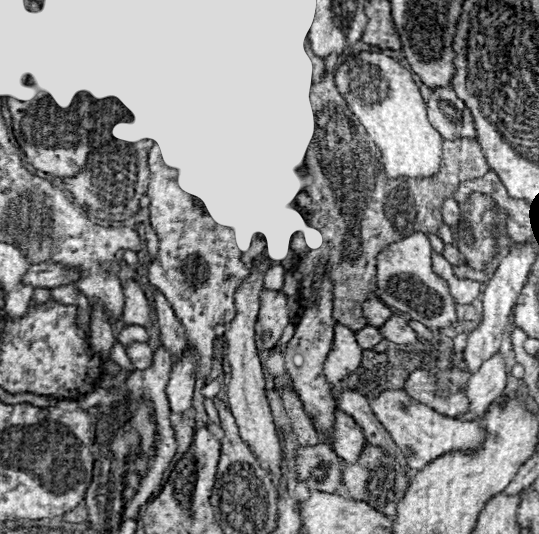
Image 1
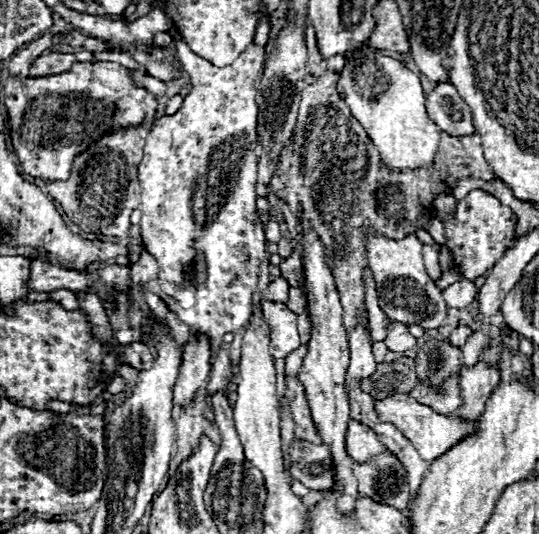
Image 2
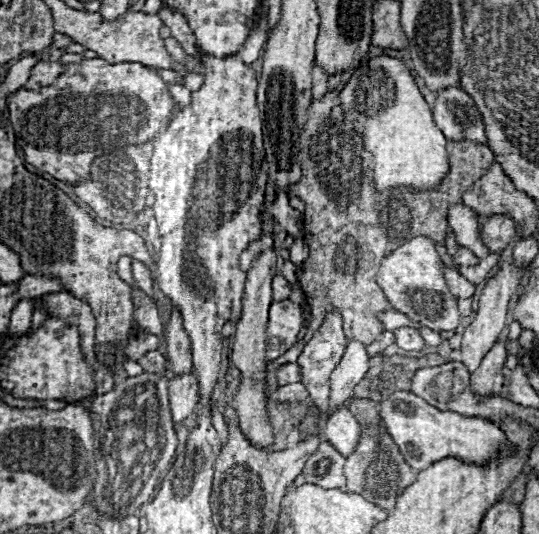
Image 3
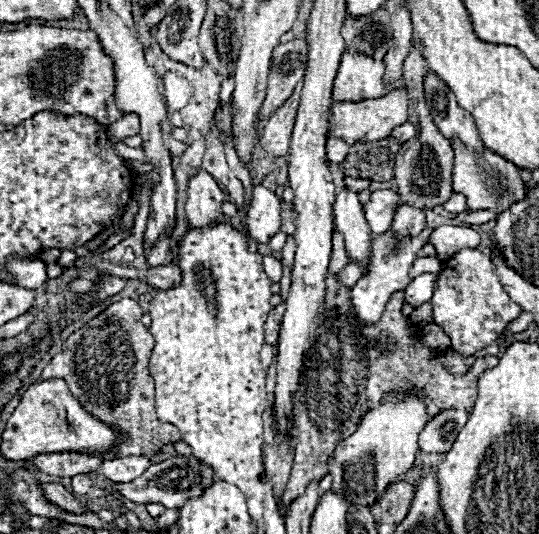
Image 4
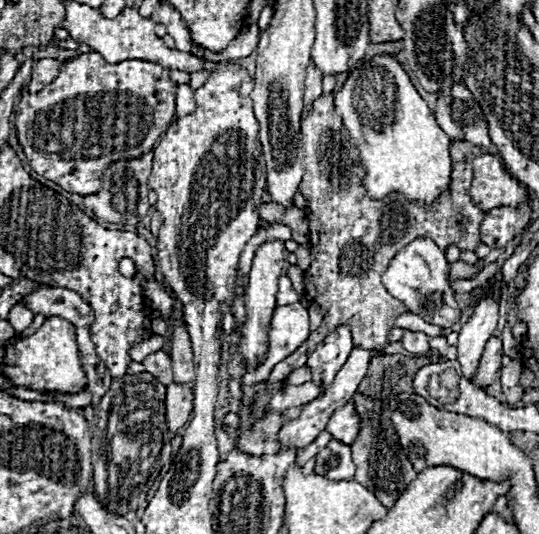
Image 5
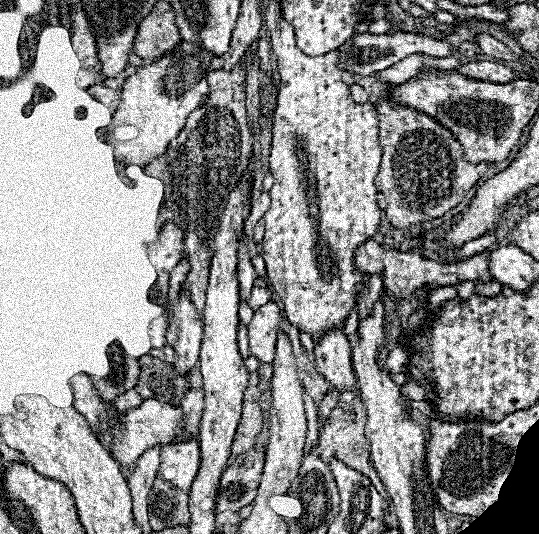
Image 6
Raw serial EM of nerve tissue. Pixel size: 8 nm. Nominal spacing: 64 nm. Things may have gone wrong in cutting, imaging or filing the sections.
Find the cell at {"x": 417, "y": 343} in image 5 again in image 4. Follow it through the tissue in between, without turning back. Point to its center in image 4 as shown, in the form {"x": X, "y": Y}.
{"x": 383, "y": 205}

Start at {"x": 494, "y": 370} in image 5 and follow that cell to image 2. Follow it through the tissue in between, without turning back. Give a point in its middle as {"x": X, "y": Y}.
{"x": 476, "y": 385}

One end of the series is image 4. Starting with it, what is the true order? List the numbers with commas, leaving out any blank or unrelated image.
4, 6, 2, 1, 3, 5

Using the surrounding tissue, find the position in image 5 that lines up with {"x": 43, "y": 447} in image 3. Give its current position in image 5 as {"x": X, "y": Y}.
{"x": 41, "y": 447}

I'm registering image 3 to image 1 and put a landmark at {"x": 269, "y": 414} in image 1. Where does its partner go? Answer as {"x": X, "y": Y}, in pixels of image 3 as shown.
{"x": 271, "y": 416}

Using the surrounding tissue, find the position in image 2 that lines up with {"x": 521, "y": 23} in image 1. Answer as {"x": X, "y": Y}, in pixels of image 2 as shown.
{"x": 525, "y": 17}

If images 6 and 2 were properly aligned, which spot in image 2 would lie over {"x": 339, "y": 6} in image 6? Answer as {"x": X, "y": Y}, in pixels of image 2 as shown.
{"x": 196, "y": 17}

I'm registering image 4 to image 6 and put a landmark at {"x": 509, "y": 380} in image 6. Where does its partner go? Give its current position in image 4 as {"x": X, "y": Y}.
{"x": 23, "y": 158}

